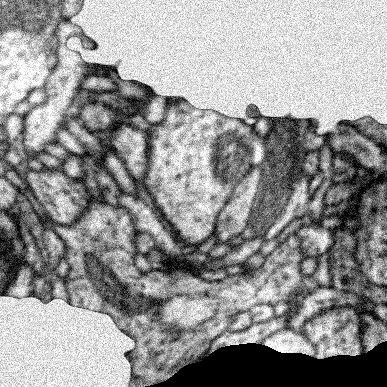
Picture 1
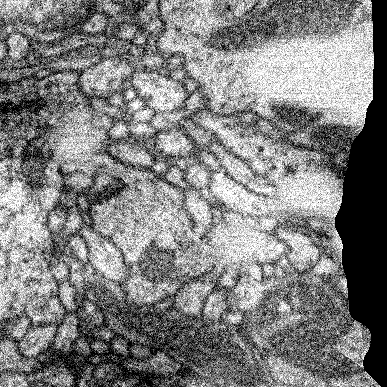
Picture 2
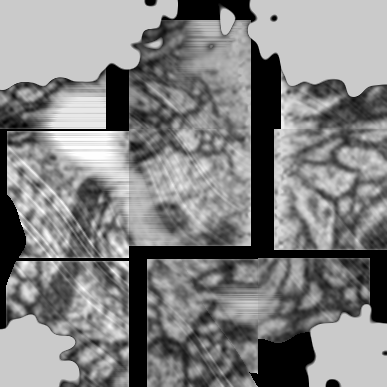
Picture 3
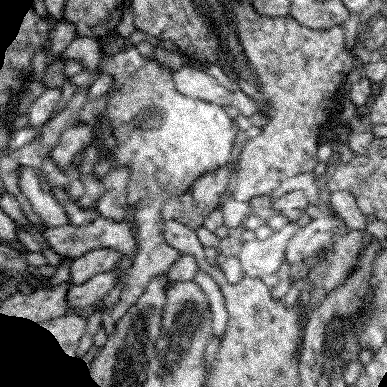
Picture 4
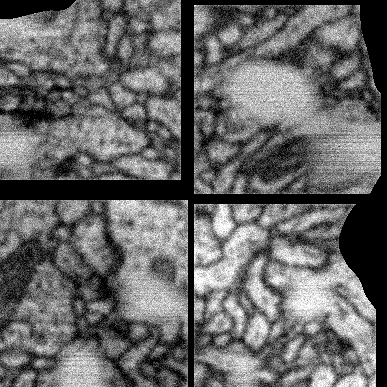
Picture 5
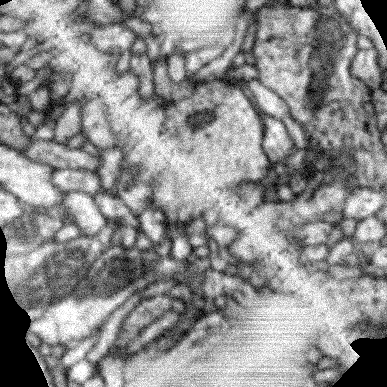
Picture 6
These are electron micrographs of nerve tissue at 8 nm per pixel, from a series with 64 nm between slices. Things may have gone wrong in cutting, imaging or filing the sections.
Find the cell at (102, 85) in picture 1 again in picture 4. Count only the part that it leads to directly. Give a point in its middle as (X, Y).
(153, 257)

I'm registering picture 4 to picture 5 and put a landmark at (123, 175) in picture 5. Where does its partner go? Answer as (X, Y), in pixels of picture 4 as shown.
(227, 151)

